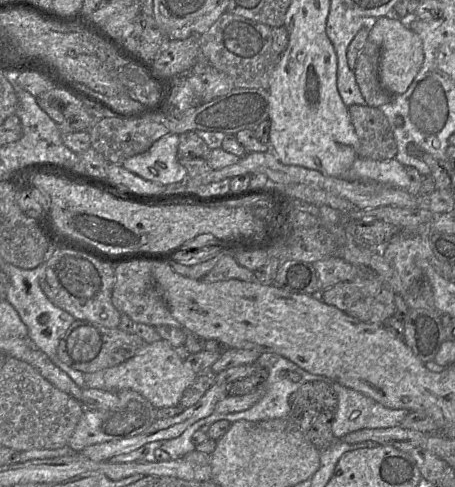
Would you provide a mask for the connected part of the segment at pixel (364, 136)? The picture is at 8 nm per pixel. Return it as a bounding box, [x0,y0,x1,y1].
[348,104,397,160]

